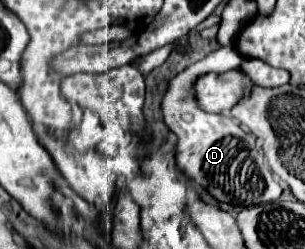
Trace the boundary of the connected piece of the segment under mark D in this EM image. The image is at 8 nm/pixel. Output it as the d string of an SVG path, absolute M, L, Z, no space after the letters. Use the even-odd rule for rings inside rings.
M222 46L204 59L187 67L169 80L165 96L161 100L163 120L177 136L177 166L179 170L203 186L217 202L233 206L259 206L275 202L281 196L281 186L269 166L263 152L247 148L247 134L231 118L221 114L209 114L199 108L193 95L193 85L198 77L214 72L224 73L236 69L243 58L233 46Z

